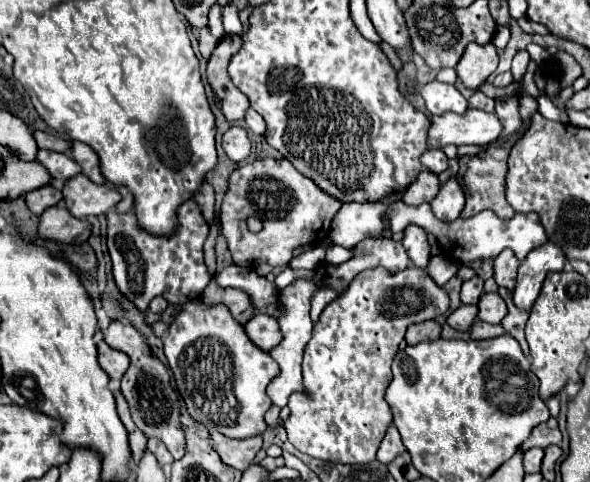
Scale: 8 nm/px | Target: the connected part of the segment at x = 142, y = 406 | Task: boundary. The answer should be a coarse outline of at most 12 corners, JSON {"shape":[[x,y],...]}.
{"shape":[[134,325],[100,333],[132,361],[120,387],[146,437],[184,455],[180,405],[168,369]]}

